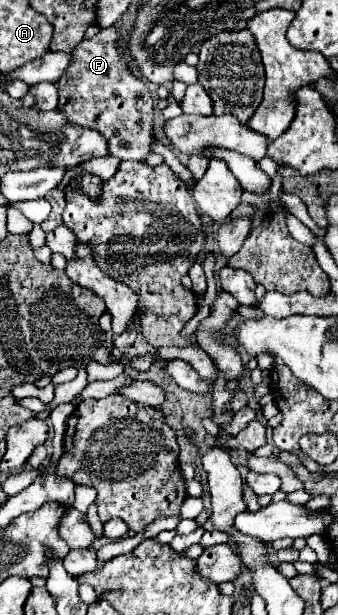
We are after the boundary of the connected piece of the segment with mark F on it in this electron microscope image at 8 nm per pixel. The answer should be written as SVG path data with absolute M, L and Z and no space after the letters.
M115 27L101 29L95 37L83 39L71 51L71 63L55 87L59 91L57 109L71 125L97 129L107 139L109 155L121 161L145 161L153 155L153 99L147 85L135 79L119 57Z

